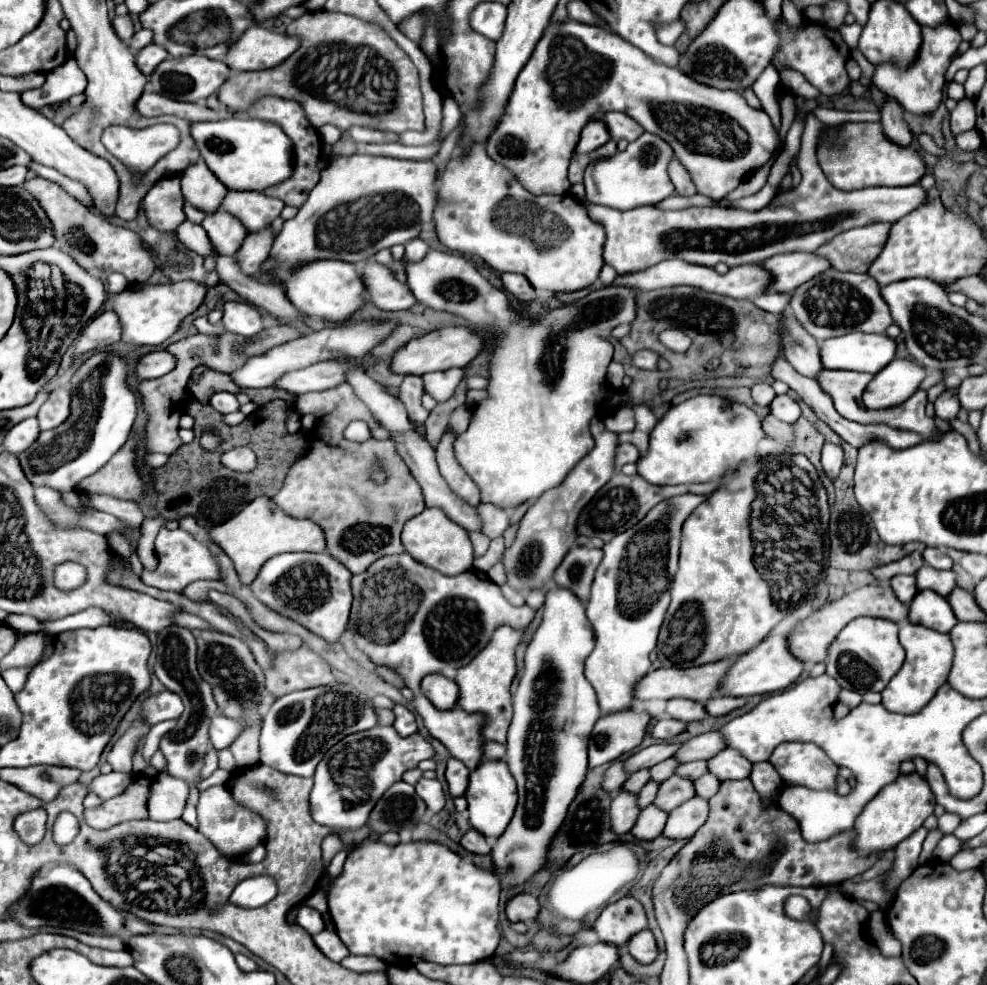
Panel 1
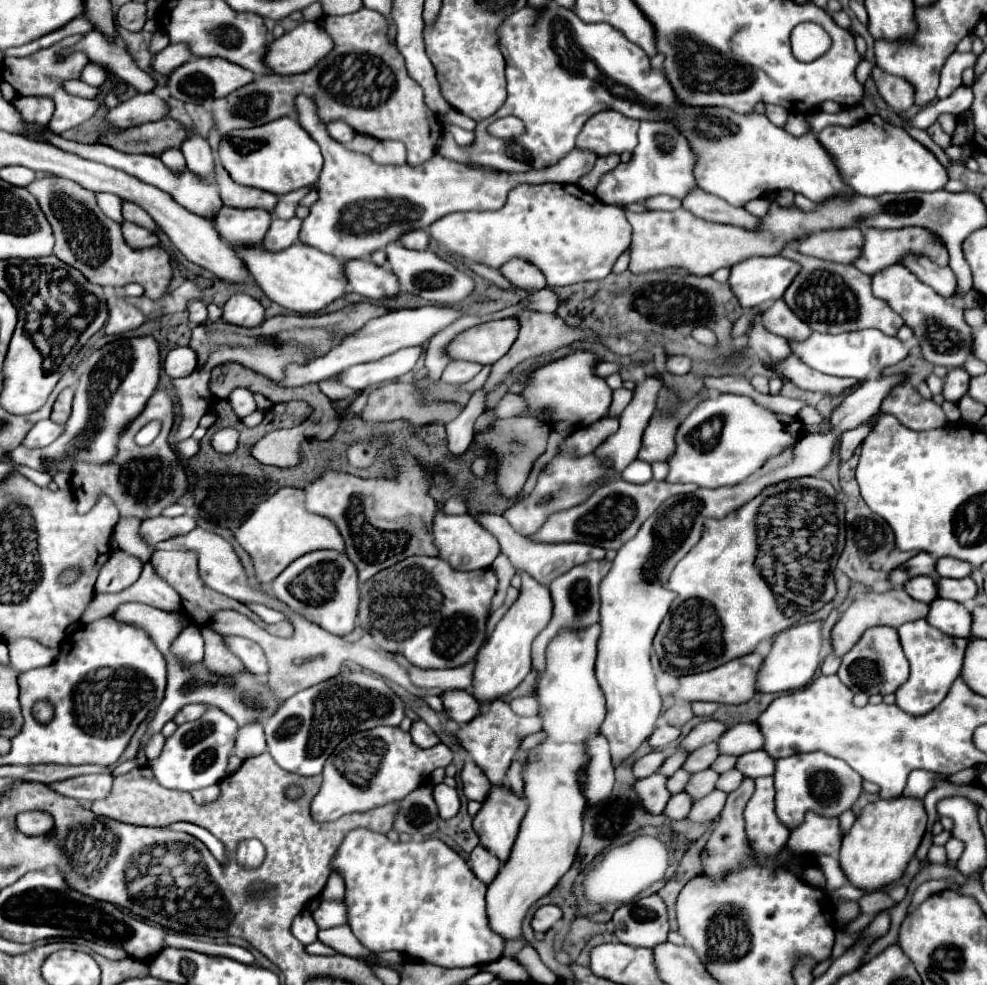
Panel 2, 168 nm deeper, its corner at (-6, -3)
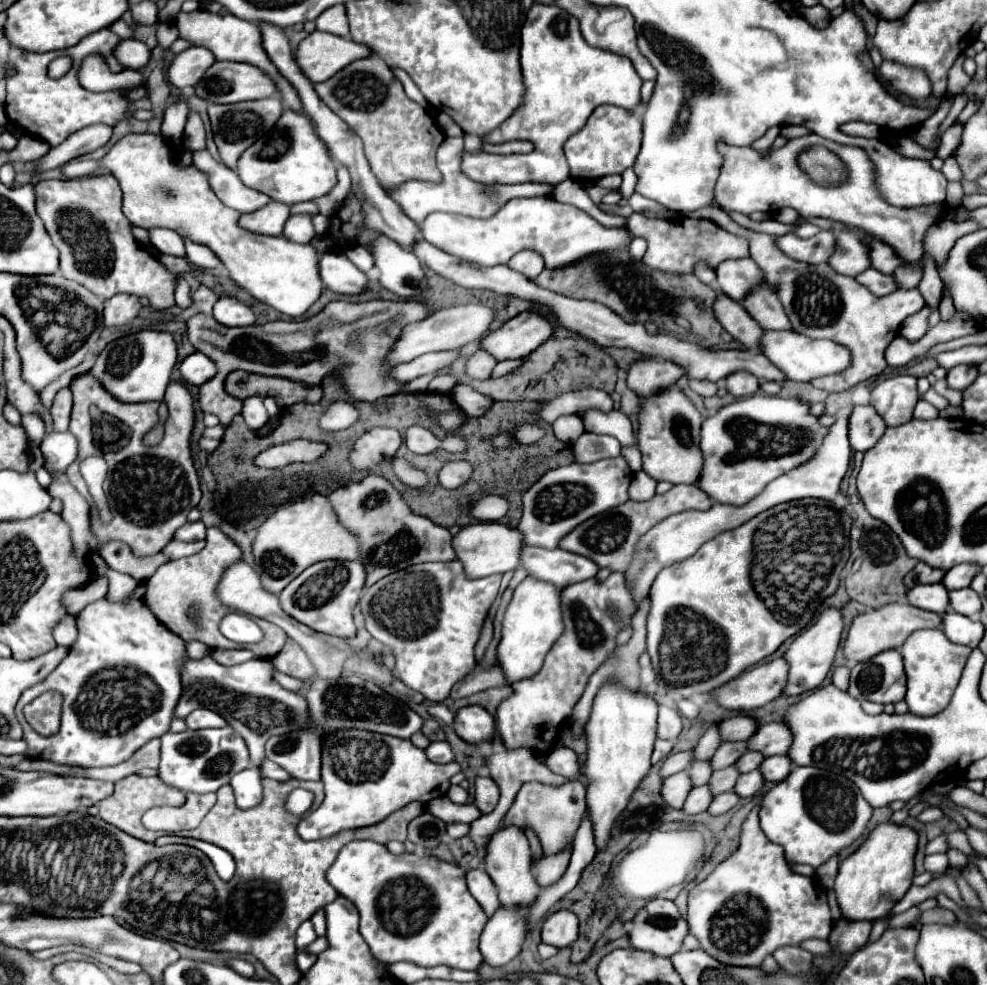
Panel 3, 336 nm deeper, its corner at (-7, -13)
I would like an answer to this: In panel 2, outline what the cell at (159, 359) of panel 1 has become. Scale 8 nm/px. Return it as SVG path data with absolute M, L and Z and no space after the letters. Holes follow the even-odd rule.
M176 347L164 359L164 371L170 377L186 377L196 367L196 353L190 347Z

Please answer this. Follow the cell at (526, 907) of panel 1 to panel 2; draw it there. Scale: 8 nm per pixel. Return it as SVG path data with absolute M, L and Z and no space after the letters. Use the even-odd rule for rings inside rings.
M544 905L544 907L536 909L530 925L532 925L534 931L548 931L560 917L562 917L560 907L556 907L556 905Z

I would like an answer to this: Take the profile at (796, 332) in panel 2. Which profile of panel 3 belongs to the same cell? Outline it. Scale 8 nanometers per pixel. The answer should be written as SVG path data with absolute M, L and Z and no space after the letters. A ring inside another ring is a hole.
M765 285L753 287L753 291L741 301L741 305L763 329L791 329L781 301Z

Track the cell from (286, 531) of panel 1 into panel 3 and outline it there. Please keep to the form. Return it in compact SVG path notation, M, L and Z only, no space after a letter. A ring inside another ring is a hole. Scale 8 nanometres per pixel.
M313 495L277 509L259 529L253 543L255 569L263 587L279 595L301 571L323 559L357 559L357 537L349 533L333 513L327 497Z

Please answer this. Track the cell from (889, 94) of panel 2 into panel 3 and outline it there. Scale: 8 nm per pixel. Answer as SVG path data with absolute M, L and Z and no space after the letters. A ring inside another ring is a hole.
M883 61L879 67L879 79L893 81L889 83L895 91L901 91L913 99L925 99L931 93L929 77L921 73L921 69L909 69L905 65L897 65L895 61Z

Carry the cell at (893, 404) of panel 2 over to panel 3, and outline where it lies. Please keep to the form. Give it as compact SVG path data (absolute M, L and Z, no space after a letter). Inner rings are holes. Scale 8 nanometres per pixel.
M897 375L885 379L871 391L871 403L885 419L887 427L907 423L913 417L917 401L917 379L911 375Z

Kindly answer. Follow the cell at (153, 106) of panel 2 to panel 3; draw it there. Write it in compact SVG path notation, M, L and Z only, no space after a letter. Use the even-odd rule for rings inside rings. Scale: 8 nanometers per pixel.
M89 125L73 135L69 135L61 145L57 147L51 147L33 167L33 171L39 175L39 173L45 173L45 171L51 171L55 169L57 165L63 165L79 155L85 155L85 153L91 153L95 149L99 149L101 145L105 145L111 137L111 127L109 125Z

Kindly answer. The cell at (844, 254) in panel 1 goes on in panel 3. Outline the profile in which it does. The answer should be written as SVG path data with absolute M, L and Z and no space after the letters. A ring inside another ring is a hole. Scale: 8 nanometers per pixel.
M821 231L811 239L801 239L801 237L789 233L785 237L777 237L775 245L795 261L817 265L817 263L827 263L829 255L833 253L835 233L833 231Z

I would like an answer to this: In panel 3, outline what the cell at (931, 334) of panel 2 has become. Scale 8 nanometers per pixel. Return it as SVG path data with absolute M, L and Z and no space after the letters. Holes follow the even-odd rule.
M871 267L865 269L865 273L859 273L855 277L855 281L859 281L861 285L865 285L877 297L889 295L889 293L893 293L897 289L897 283L893 283L893 277L891 275L883 275L881 271L871 269Z

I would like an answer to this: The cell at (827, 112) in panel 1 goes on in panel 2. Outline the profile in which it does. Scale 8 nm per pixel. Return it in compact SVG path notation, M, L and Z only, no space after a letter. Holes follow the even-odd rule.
M788 115L788 121L784 125L784 131L788 131L794 137L802 137L806 133L812 133L812 129L808 127L808 121L804 115Z

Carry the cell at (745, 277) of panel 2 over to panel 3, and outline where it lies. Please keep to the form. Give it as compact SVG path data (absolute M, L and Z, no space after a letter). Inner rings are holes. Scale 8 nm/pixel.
M751 257L721 261L715 273L717 273L717 287L735 301L741 301L757 283L763 281L761 269L755 265Z

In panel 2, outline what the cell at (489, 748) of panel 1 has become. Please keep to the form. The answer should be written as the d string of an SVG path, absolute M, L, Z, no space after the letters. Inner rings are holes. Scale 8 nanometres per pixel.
M514 759L506 774L508 783L511 784L509 787L512 789L512 791L518 794L522 792L524 787L524 782L521 774L522 770L523 766L521 763L518 761L518 759Z

